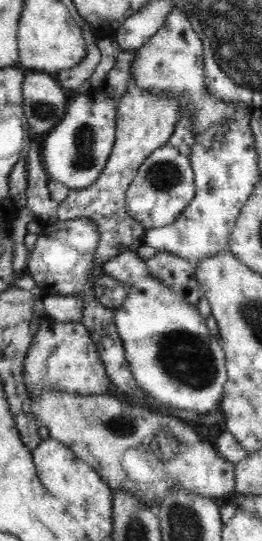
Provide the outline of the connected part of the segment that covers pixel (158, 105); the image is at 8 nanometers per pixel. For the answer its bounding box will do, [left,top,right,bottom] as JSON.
[59,76,181,268]

